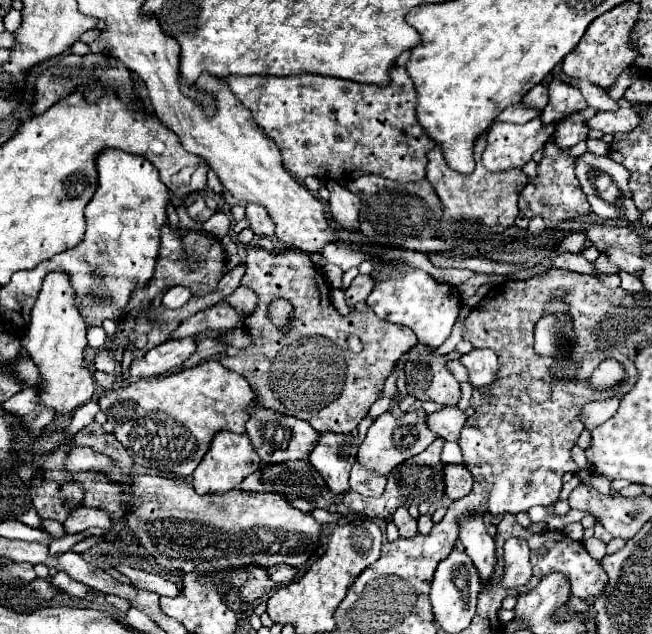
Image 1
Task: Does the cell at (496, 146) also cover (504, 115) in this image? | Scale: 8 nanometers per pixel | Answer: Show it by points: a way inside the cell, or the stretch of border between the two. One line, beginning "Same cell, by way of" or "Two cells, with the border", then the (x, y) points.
Two cells, with the border (494, 123), (502, 122), (521, 125), (526, 124), (531, 120), (534, 120), (536, 117), (540, 117)

